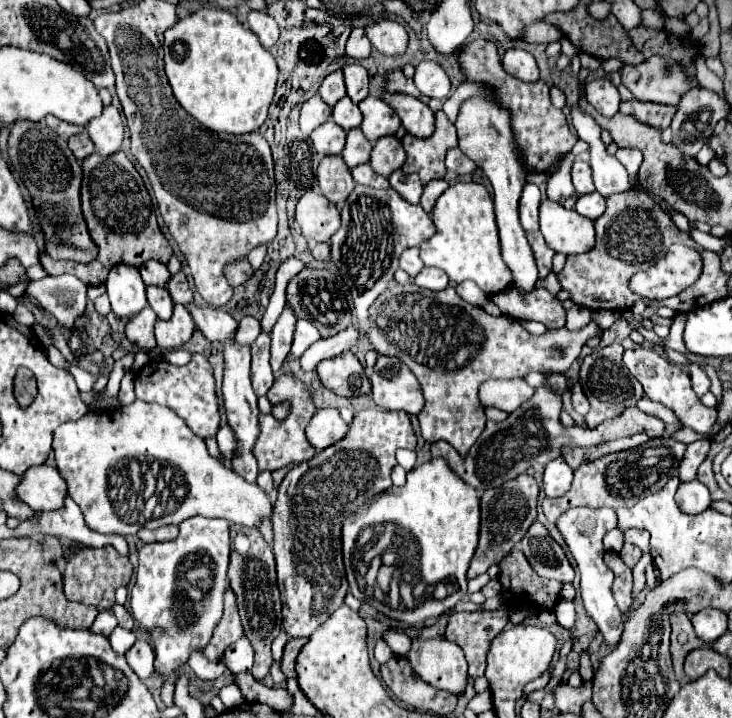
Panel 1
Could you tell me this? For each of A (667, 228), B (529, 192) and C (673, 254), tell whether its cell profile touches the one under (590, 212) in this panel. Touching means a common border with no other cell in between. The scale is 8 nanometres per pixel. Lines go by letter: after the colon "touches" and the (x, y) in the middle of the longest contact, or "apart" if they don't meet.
A: touches (604, 210)
B: apart
C: apart

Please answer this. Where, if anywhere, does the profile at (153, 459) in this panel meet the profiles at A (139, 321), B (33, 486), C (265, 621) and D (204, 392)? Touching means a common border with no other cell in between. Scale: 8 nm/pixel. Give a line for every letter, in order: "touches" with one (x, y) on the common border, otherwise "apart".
A: apart
B: touches (64, 478)
C: touches (244, 526)
D: touches (175, 413)

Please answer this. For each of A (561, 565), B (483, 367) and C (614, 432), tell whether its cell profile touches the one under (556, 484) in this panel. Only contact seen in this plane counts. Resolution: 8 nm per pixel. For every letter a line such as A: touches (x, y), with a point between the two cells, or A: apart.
A: apart
B: apart
C: touches (550, 460)

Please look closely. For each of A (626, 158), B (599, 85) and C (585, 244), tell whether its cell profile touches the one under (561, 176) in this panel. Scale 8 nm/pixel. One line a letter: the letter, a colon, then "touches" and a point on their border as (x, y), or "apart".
A: apart
B: apart
C: touches (558, 202)

